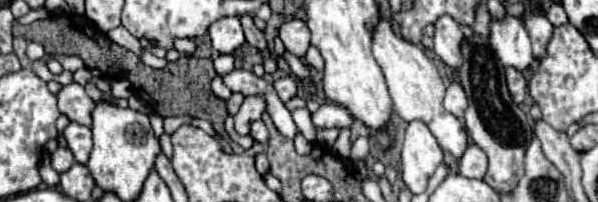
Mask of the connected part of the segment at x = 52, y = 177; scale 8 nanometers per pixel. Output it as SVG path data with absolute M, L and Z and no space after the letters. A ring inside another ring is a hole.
M46 156L44 160L42 160L42 164L40 164L40 176L42 176L42 180L48 184L48 186L58 186L58 182L60 182L60 176L58 176L58 172L50 166L50 158Z

